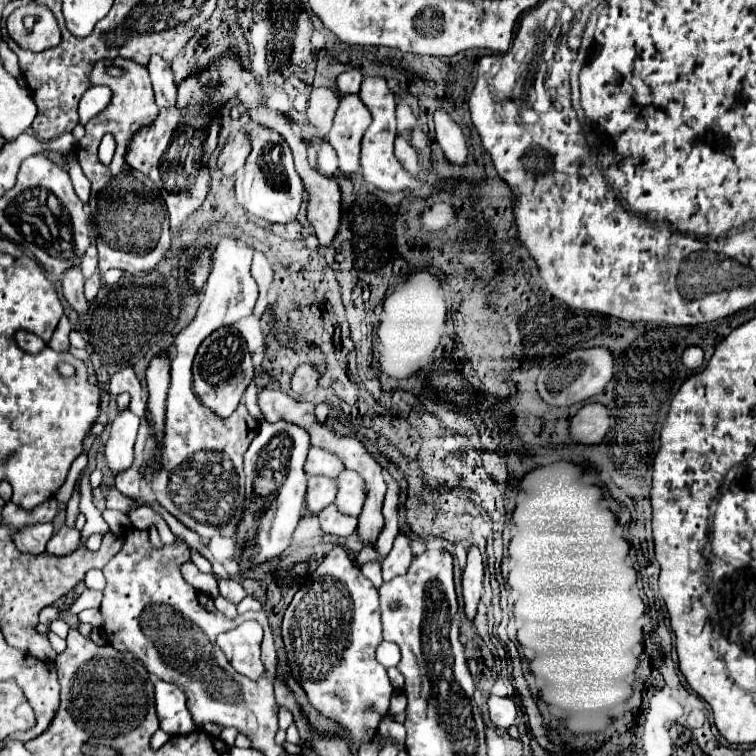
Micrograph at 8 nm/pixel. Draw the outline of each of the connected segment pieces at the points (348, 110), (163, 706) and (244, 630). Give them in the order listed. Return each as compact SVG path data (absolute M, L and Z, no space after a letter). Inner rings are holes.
M343 95L333 119L333 127L327 135L327 141L337 151L341 173L359 171L359 143L369 125L371 113L359 95Z
M167 681L155 683L155 705L159 727L169 735L187 735L195 729L189 709L185 705L185 695L181 689Z
M245 621L239 627L221 633L217 637L217 645L237 673L249 679L259 679L263 675L263 663L259 657L261 639L261 625L257 621Z

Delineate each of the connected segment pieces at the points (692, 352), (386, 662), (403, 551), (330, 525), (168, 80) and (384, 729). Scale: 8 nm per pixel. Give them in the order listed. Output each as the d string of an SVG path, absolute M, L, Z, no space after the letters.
M687 347L683 353L683 365L687 365L687 369L701 369L703 365L703 349L701 347Z
M381 643L376 651L377 660L386 668L396 667L401 659L400 649L395 643Z
M399 533L393 549L389 551L389 555L385 557L385 561L381 565L383 567L383 581L391 581L393 577L407 573L407 569L411 565L411 559L413 559L413 553L411 553L409 541L407 541L405 535Z
M329 505L319 515L319 523L323 533L335 535L335 537L349 537L357 529L357 517L347 517L337 511L335 505Z
M155 55L155 57L151 57L147 69L149 69L149 75L151 75L157 107L161 107L161 109L163 107L165 109L173 107L175 105L175 89L177 89L177 85L173 81L171 65L163 57Z
M385 717L385 719L381 721L379 733L383 733L385 737L395 739L395 741L399 741L399 743L405 743L405 727L403 727L403 723L395 723L395 721L391 721L389 717Z

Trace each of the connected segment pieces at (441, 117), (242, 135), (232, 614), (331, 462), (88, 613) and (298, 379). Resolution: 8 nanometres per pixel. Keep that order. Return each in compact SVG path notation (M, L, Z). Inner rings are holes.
M441 109L435 111L435 131L437 131L437 143L441 145L445 157L453 165L467 165L467 145L463 139L461 129L457 123Z
M251 127L241 129L219 153L217 157L217 167L227 175L233 177L243 165L245 159L249 155L249 141L247 141L247 131L251 131Z
M219 595L217 599L214 599L214 603L217 610L223 613L227 618L235 619L238 616L236 606L230 601L227 601L225 598L221 597L221 595Z
M311 447L307 461L305 461L305 473L309 475L325 475L325 477L337 477L343 471L343 463L329 451Z
M85 609L85 611L81 611L77 617L79 617L79 621L93 623L95 627L101 627L101 623L103 623L103 619L101 619L101 611L99 611L99 609Z
M303 363L297 367L297 371L291 377L291 389L297 395L307 395L309 391L313 391L317 387L317 381L319 381L317 371L309 363Z

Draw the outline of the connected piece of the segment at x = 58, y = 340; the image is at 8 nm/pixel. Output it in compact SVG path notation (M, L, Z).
M63 317L53 333L53 339L51 339L51 347L57 349L57 351L67 351L69 347L69 331L71 331L71 325L69 325L69 319Z

